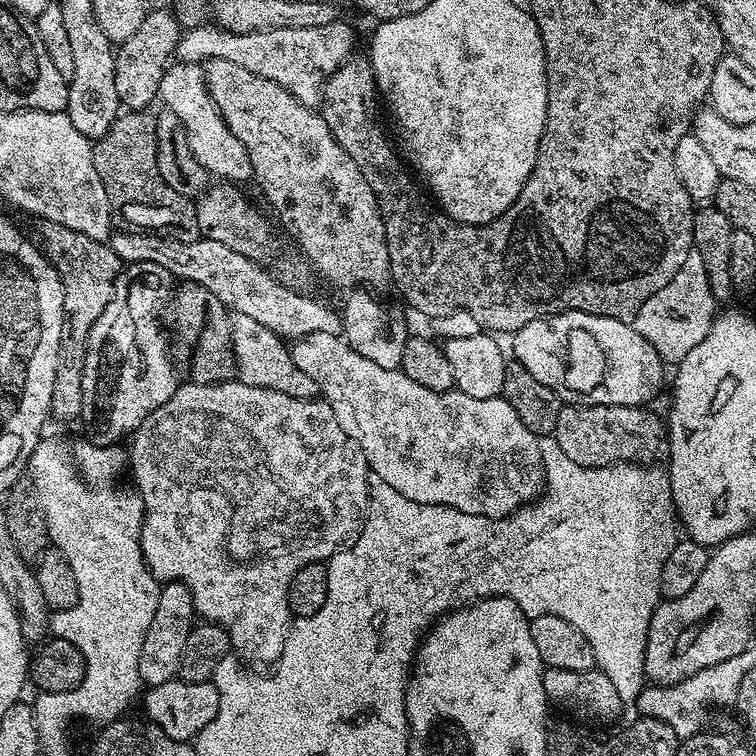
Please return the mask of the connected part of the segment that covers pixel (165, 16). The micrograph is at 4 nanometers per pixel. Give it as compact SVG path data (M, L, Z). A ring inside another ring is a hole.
M156 8L145 11L142 26L126 38L114 52L114 90L118 90L121 105L130 112L142 112L151 109L151 104L159 97L160 79L176 51L176 44L182 35L182 25L171 11Z

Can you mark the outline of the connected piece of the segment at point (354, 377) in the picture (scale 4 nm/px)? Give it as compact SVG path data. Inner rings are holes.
M311 332L308 336L301 336L299 340L295 341L291 345L290 351L294 366L316 383L317 393L334 414L338 426L342 430L346 430L346 434L352 440L353 445L358 449L360 455L364 457L364 461L368 463L371 475L379 483L398 490L398 494L402 494L407 500L422 502L423 504L437 504L438 506L453 508L462 514L474 514L475 516L485 516L491 520L501 520L502 517L510 515L516 509L523 508L525 504L529 503L537 495L538 444L535 439L532 441L532 436L534 436L533 429L525 426L518 416L514 414L514 408L499 395L494 395L490 398L472 398L468 397L466 393L457 390L431 392L422 386L418 386L416 382L410 382L410 378L406 378L404 372L395 368L375 365L374 362L368 361L350 348L336 334Z

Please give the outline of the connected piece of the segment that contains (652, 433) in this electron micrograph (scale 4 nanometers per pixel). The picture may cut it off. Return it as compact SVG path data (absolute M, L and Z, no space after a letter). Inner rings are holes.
M564 404L556 412L556 421L552 424L551 439L554 447L569 464L583 468L608 468L612 464L651 465L656 455L661 455L666 444L666 428L654 413L647 407L631 408L630 406L598 406L597 404Z

